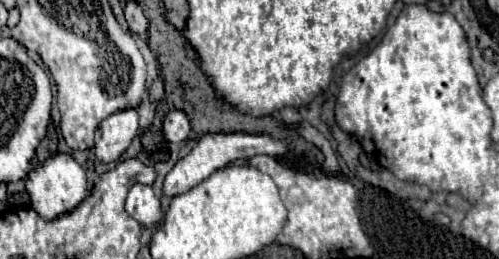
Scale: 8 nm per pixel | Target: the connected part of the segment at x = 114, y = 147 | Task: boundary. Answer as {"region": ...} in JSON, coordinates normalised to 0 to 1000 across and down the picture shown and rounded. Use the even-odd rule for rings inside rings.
{"region":[[[267,417],[230,432],[226,448],[210,456],[190,510],[190,618],[202,633],[234,625],[275,525],[275,486],[279,440]]]}

